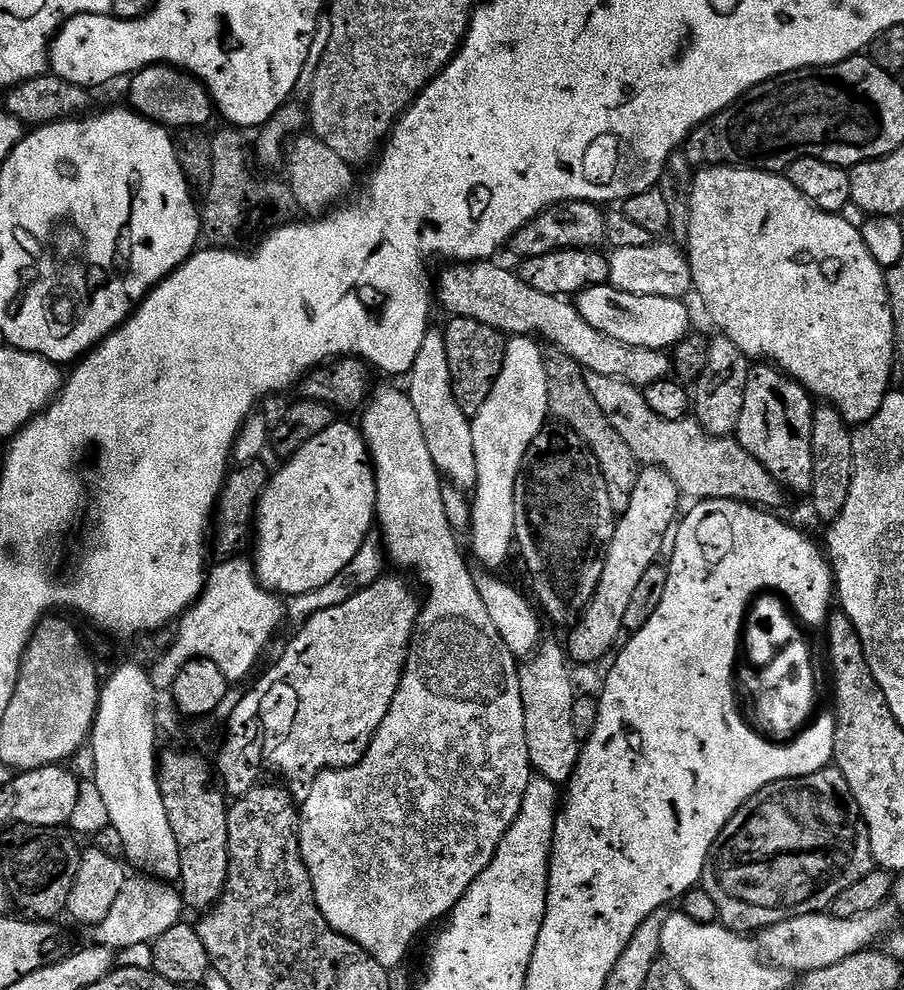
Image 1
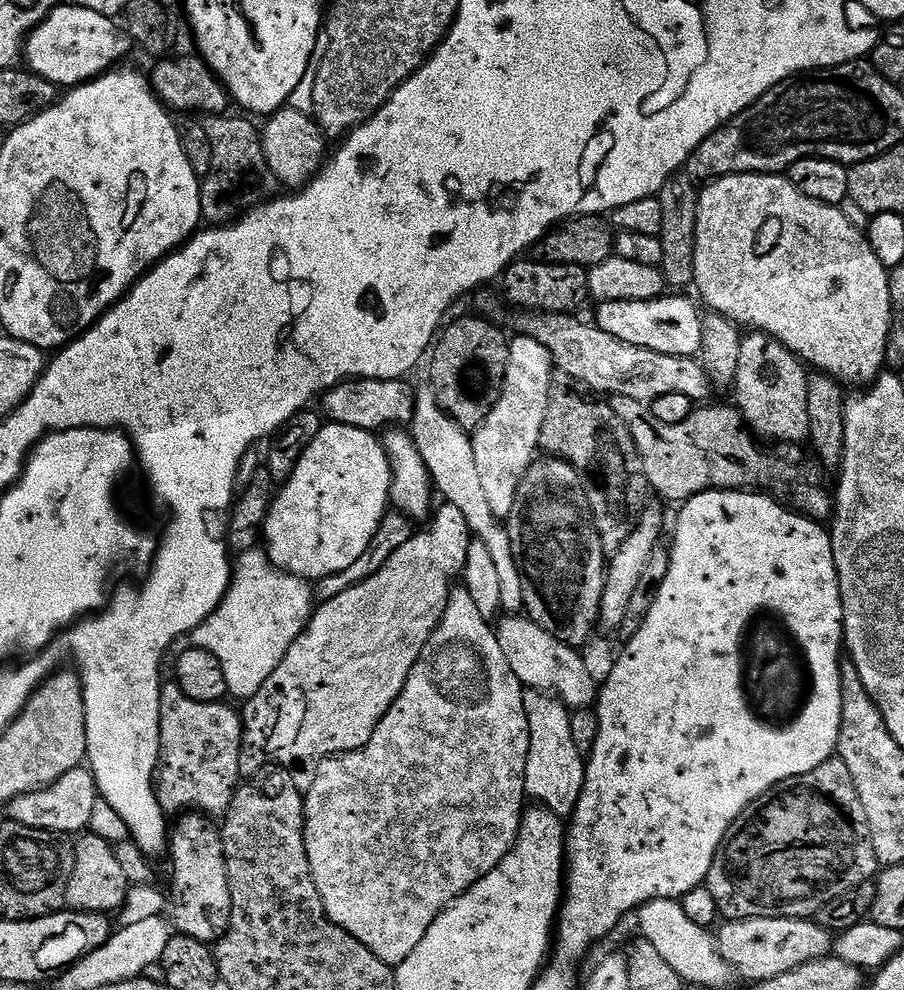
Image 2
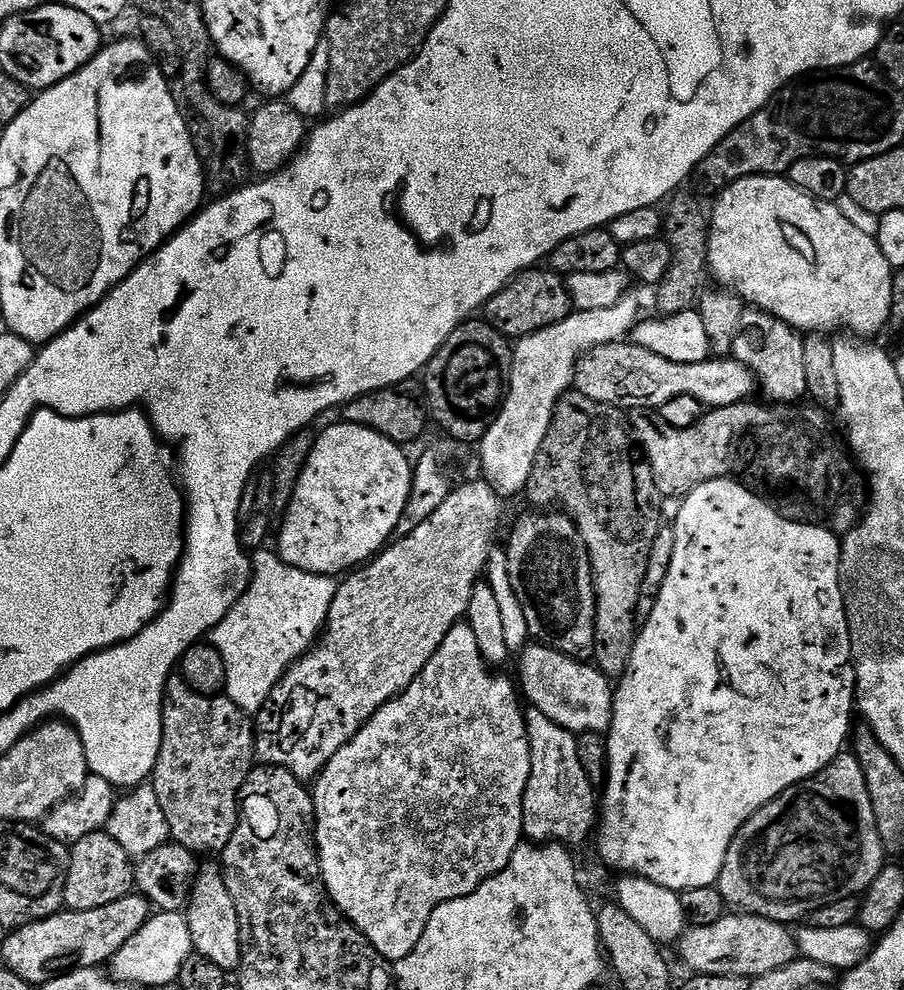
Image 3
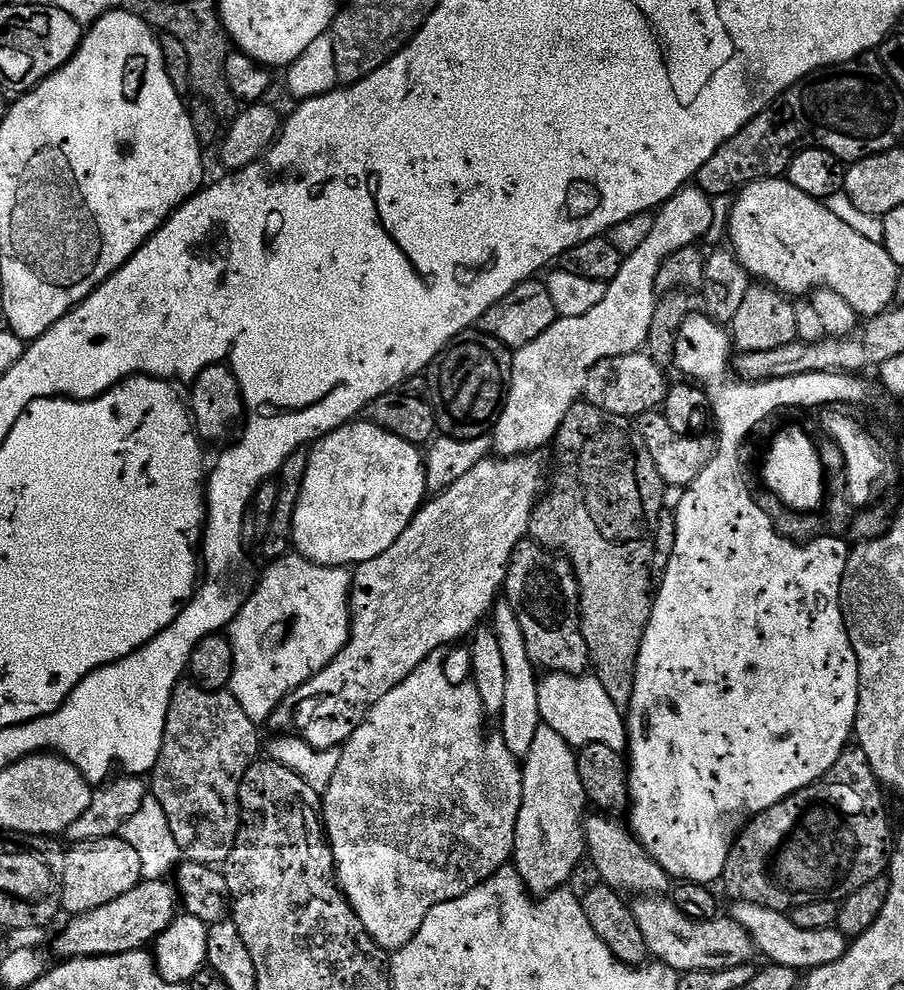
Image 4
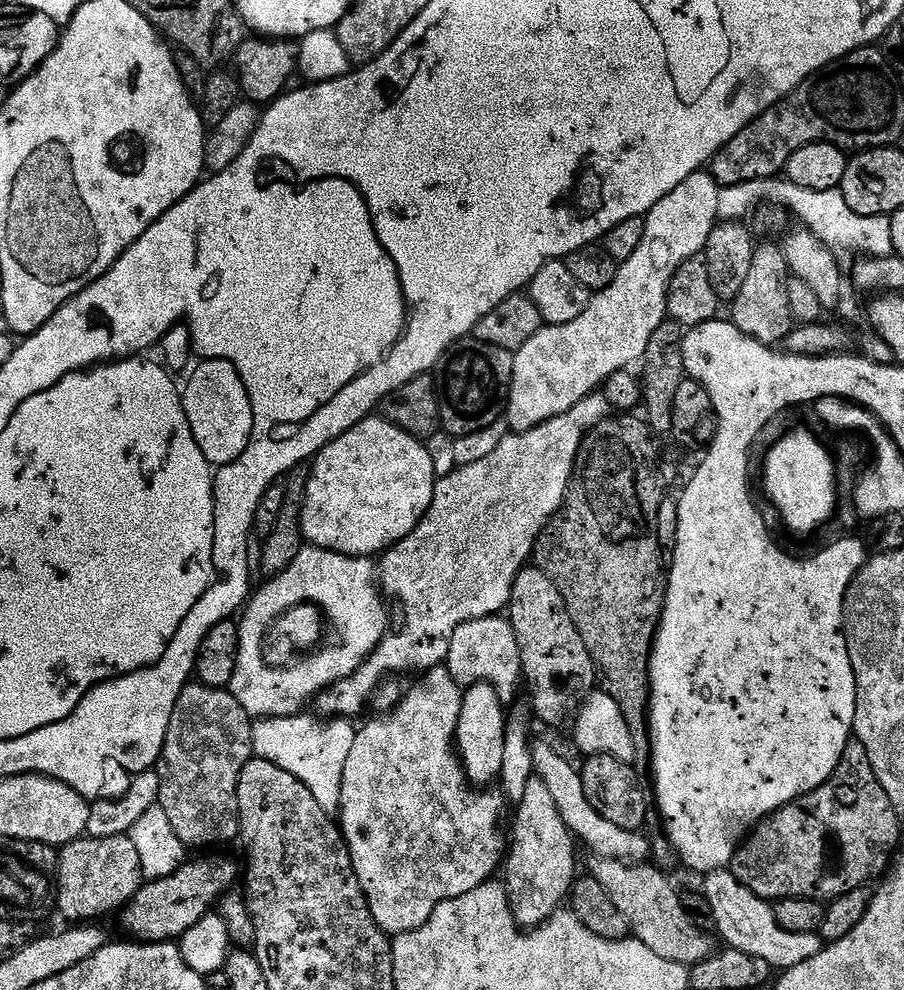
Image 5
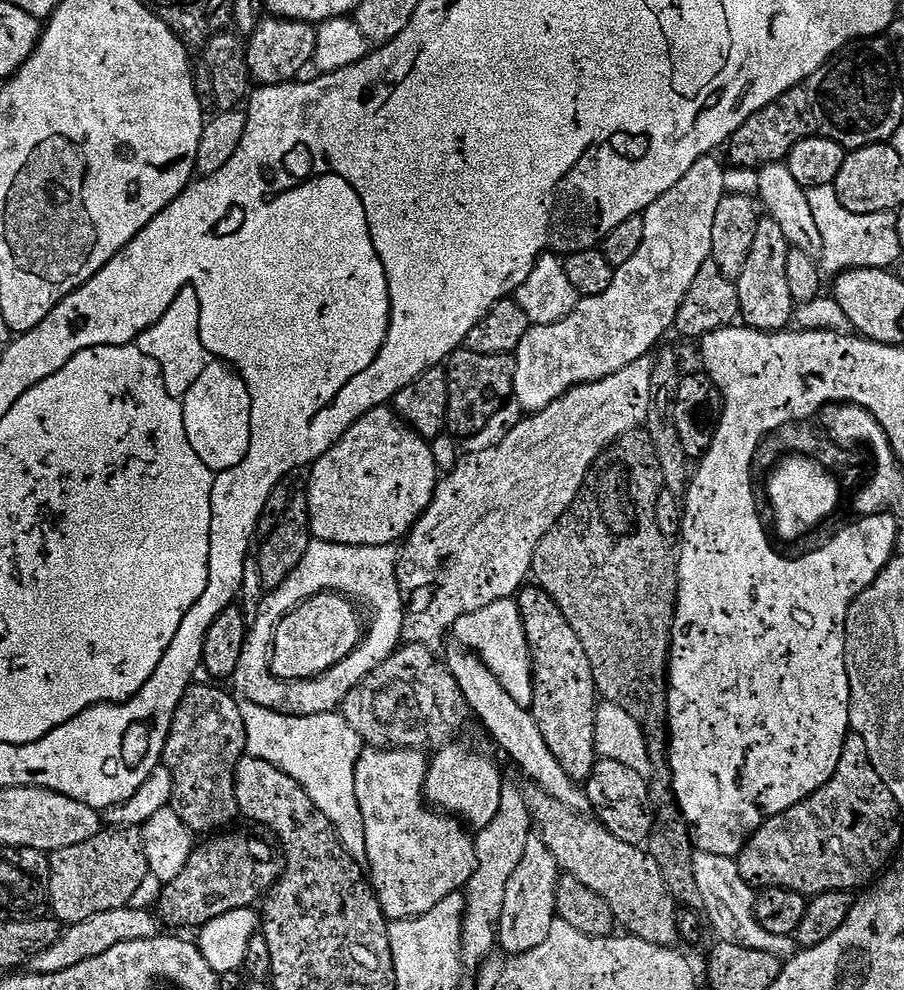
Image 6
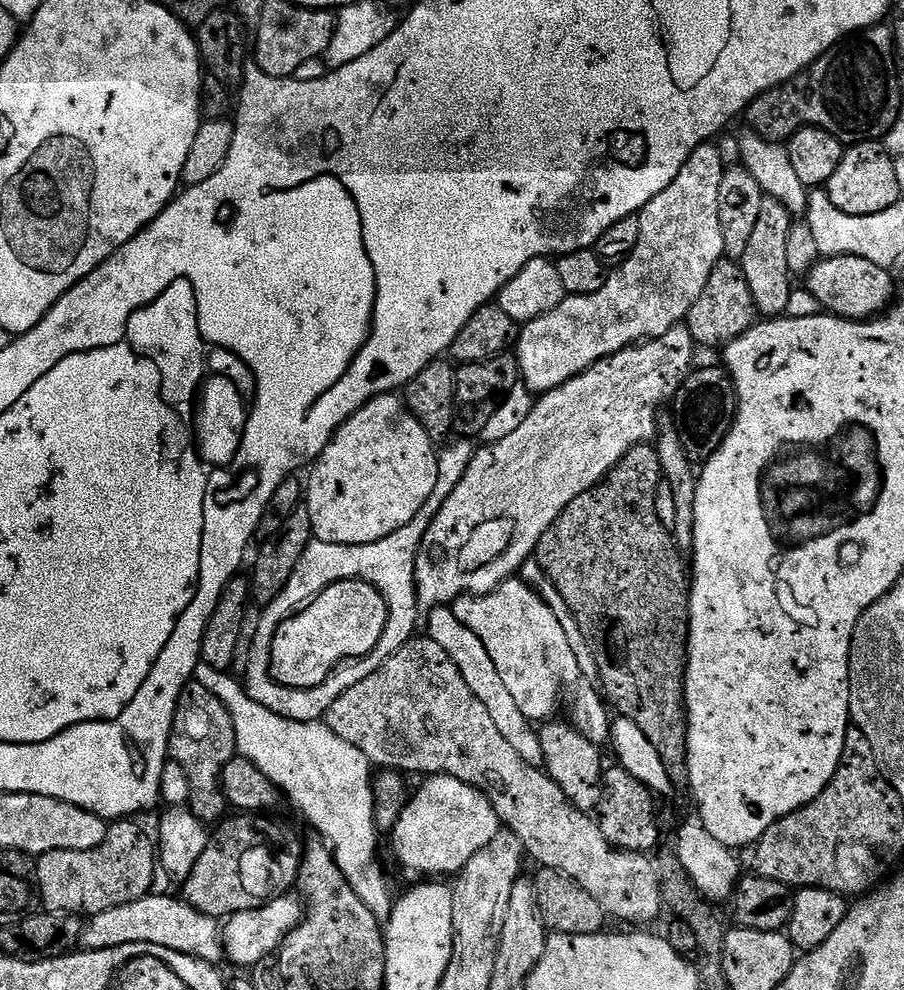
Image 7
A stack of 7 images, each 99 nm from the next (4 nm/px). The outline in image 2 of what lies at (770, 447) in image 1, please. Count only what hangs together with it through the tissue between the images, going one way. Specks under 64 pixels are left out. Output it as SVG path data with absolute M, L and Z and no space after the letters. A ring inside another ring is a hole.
M749 331L742 342L742 354L738 357L738 374L734 385L736 392L735 407L740 409L740 415L744 423L757 437L765 436L768 440L777 440L780 444L800 444L809 439L810 414L808 413L808 389L809 369L803 360L790 351L778 338L767 336L765 332Z

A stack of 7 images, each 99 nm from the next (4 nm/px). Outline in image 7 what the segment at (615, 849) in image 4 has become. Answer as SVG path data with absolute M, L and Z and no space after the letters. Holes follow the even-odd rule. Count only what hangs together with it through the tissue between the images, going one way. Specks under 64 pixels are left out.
M437 606L431 609L427 616L427 639L438 642L438 646L442 646L446 654L450 654L454 666L458 666L458 671L462 673L462 678L466 678L466 686L470 686L470 690L480 699L482 706L490 710L490 718L494 718L494 723L498 725L498 731L506 737L506 742L510 742L510 746L514 746L514 750L518 750L518 754L526 762L543 765L544 755L539 731L534 727L533 721L528 720L526 714L522 714L522 710L518 710L514 697L502 682L502 677L498 675L498 669L495 668L486 646L482 646L478 634L474 634L470 626L462 626L462 622L454 618L454 610L450 606Z

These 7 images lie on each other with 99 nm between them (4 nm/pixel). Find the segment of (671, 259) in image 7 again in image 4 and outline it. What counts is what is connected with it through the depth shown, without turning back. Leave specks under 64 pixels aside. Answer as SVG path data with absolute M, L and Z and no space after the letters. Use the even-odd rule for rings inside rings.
M695 186L674 193L655 213L654 231L634 254L624 257L618 278L608 284L606 294L590 314L558 318L546 334L534 338L525 348L515 349L508 395L494 429L494 448L501 457L539 453L553 443L566 414L584 396L588 375L606 358L639 352L648 343L650 322L658 293L658 270L670 254L703 241L714 222L712 200Z

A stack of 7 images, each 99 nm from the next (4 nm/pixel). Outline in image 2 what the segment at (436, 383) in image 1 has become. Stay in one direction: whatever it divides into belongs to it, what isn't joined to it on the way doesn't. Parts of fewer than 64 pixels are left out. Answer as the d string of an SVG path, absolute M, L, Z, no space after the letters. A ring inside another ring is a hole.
M422 387L416 393L414 418L410 425L412 441L418 446L418 454L422 454L422 462L426 462L426 470L432 479L432 485L437 493L440 492L443 503L455 506L466 518L468 529L475 539L480 540L490 550L494 557L494 566L498 569L498 578L502 581L501 609L508 614L524 612L524 595L522 582L524 577L520 574L520 567L512 553L512 543L508 537L507 527L502 523L501 517L490 510L490 501L482 487L478 475L478 462L474 459L474 446L469 429L458 426L450 414L441 406L431 387Z

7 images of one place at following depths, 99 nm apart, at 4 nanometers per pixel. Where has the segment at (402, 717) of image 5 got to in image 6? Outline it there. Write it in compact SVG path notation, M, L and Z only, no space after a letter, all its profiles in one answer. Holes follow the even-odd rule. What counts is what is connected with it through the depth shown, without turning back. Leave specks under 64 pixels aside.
M365 747L357 759L354 783L362 822L366 830L366 872L372 890L389 921L409 920L429 912L450 894L467 889L476 869L476 842L473 833L459 819L426 803L424 783L429 757L415 748Z

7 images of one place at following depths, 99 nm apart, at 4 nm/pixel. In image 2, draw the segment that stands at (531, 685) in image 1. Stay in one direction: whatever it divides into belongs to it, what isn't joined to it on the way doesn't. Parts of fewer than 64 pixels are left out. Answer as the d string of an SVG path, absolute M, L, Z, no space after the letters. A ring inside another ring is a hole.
M525 691L524 705L526 706L526 722L530 726L530 754L526 762L526 778L524 779L524 790L529 797L532 796L537 805L542 808L549 808L554 815L561 818L571 817L576 808L578 798L582 794L584 785L585 757L574 746L574 737L570 735L570 718L572 712L561 700L549 696L543 692Z

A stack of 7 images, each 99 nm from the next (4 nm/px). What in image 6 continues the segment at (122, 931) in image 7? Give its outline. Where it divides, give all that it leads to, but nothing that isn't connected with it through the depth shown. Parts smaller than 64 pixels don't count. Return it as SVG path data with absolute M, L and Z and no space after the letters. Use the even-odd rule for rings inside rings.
M129 906L118 910L105 910L102 914L93 914L91 918L86 918L86 922L67 925L60 933L60 940L54 942L54 946L50 946L50 950L42 950L42 954L33 958L30 962L31 971L40 974L56 974L77 966L80 962L89 961L90 958L104 954L106 950L113 949L114 946L121 945L124 942L154 939L161 935L161 921L153 913L152 917L146 909L136 907Z

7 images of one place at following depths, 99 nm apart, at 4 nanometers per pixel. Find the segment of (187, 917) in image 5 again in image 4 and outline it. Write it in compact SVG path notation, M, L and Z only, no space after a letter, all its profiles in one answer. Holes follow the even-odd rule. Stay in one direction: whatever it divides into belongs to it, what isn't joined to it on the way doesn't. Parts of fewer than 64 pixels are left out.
M143 879L138 886L134 886L134 890L122 894L122 898L114 898L114 902L106 902L106 906L98 906L98 910L84 912L81 916L72 916L69 924L64 928L64 933L56 940L56 952L60 958L74 960L80 957L120 955L126 954L127 951L147 949L155 945L156 939L176 921L181 908L181 895L175 883L167 879Z

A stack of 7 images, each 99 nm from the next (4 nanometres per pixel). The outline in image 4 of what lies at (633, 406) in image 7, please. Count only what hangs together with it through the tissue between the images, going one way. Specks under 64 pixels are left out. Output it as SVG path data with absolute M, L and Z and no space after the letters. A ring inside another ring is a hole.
M529 454L511 458L489 458L478 462L478 466L474 466L474 470L470 470L470 474L464 475L463 478L458 478L458 482L454 482L454 486L450 486L445 492L433 495L425 503L420 511L416 513L407 530L400 535L398 542L394 542L394 546L390 546L390 550L386 550L386 554L378 554L378 558L370 558L370 562L355 565L352 572L352 594L350 597L352 626L346 646L337 656L333 656L331 660L327 661L313 675L312 679L306 681L302 687L296 689L292 695L287 696L277 706L276 712L272 715L270 721L271 727L281 728L279 730L281 733L288 734L293 731L291 729L293 724L296 727L296 730L294 730L295 735L303 739L311 747L317 749L339 749L351 738L354 730L358 730L358 726L363 724L368 716L368 711L382 698L386 698L386 694L390 690L394 690L394 686L401 684L413 670L419 668L421 662L427 656L437 655L441 650L463 641L460 640L463 636L465 638L471 637L476 629L481 627L483 620L480 619L483 616L485 619L491 613L498 597L501 595L504 580L508 576L508 564L512 561L514 550L518 547L521 540L529 535L528 527L532 521L532 512L535 510L546 488L546 472L544 476L544 464L539 460L540 458L539 455Z

